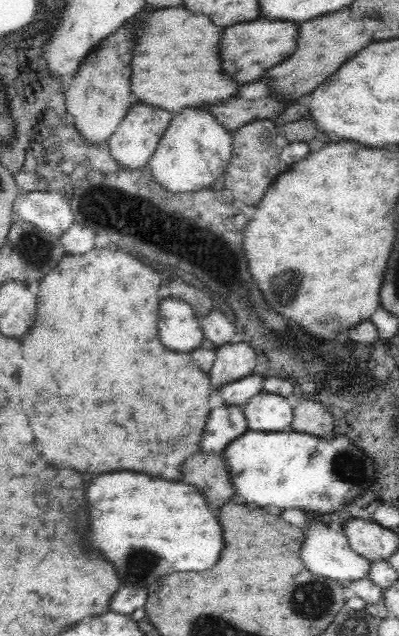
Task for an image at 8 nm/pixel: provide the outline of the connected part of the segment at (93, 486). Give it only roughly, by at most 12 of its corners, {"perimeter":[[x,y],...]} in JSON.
{"perimeter":[[110,472],[88,484],[90,544],[148,587],[224,548],[186,482]]}

